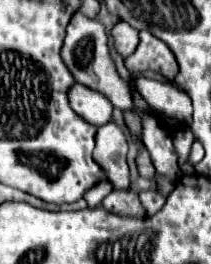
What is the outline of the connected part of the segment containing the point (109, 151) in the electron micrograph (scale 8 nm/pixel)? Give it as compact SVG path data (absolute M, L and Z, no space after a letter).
M107 122L99 126L95 136L95 160L107 168L107 178L113 182L115 190L129 188L131 185L131 174L127 164L127 136L123 126L117 122Z

